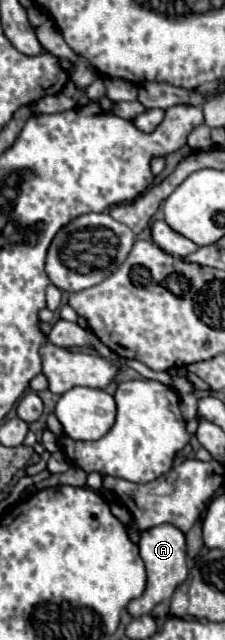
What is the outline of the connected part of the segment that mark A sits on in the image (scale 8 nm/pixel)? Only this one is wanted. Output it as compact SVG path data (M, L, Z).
M163 524L163 526L149 528L149 530L141 530L139 532L139 550L141 550L141 558L143 558L145 568L147 568L147 588L139 598L135 598L127 604L127 612L133 618L149 614L155 608L155 604L159 604L163 600L169 600L173 596L173 592L187 578L185 536L179 528L171 528L169 524Z

